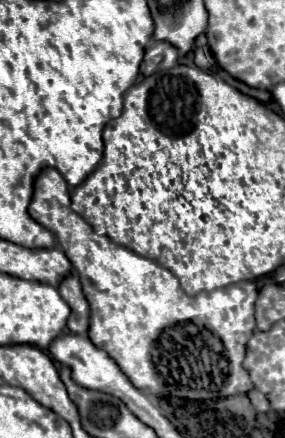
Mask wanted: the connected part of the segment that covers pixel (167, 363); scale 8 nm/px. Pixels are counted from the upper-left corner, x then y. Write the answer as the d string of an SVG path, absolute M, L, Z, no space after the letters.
M42 168L34 178L34 194L28 214L56 236L62 252L78 272L84 296L90 304L90 340L120 366L136 388L142 388L154 396L178 396L192 400L208 400L252 390L248 372L242 368L248 336L256 330L254 302L258 290L252 280L242 280L212 292L188 296L170 270L120 244L114 244L106 236L98 236L86 220L72 212L68 184L56 168Z

